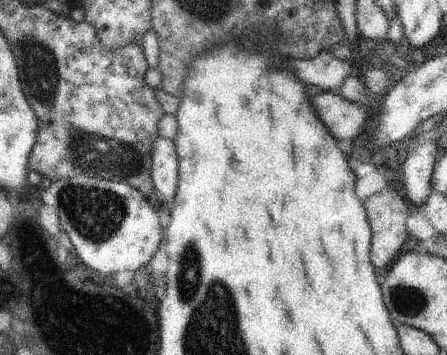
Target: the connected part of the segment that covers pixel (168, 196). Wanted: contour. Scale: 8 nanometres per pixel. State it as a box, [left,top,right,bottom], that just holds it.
[150,136,179,202]

